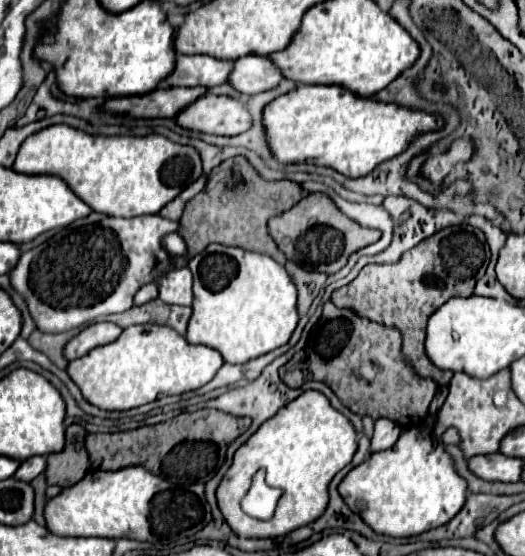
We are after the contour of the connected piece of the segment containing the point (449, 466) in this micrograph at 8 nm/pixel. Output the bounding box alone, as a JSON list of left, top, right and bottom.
[339,428,467,536]

